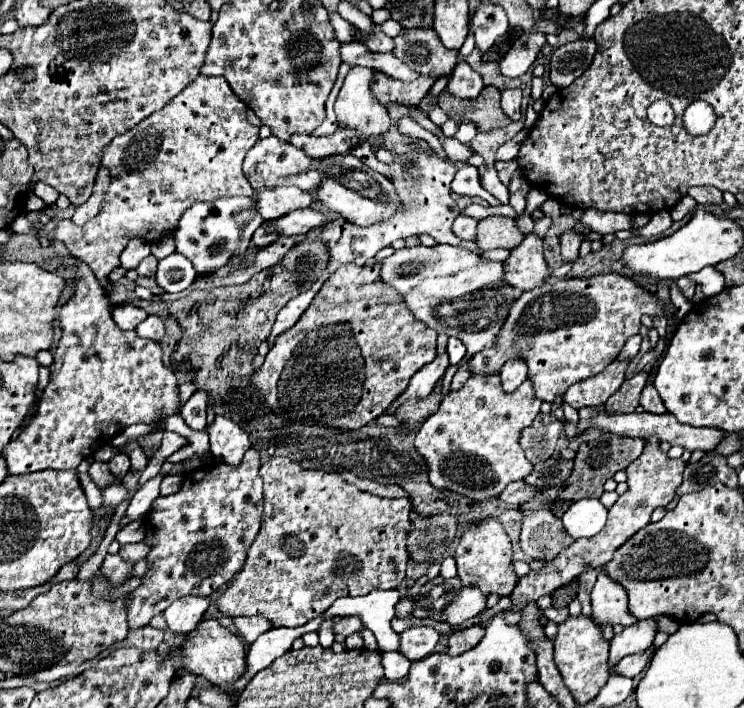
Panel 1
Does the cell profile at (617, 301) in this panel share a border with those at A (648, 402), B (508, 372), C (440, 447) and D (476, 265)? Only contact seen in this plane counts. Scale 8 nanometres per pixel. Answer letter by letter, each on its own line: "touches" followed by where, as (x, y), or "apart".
A: apart
B: touches (512, 358)
C: touches (534, 389)
D: touches (498, 332)

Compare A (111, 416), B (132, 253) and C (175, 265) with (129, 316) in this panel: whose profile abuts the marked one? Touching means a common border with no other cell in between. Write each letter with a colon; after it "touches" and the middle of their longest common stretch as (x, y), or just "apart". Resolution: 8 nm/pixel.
A: touches (117, 325)
B: apart
C: apart

